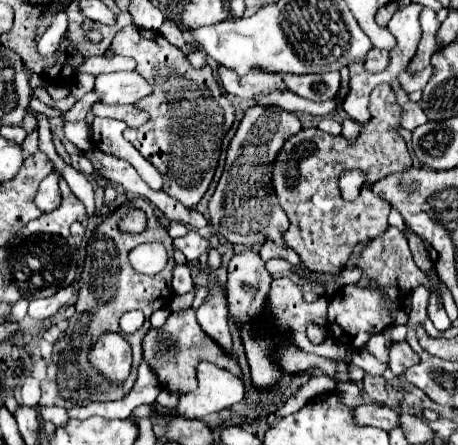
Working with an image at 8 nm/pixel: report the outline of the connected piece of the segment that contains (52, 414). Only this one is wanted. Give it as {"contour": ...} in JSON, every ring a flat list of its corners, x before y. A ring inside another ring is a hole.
{"contour":[[40,408,40,414,44,420,50,420,56,426,68,422,68,414,64,408]]}

